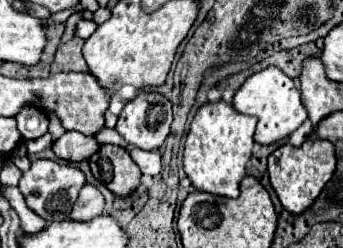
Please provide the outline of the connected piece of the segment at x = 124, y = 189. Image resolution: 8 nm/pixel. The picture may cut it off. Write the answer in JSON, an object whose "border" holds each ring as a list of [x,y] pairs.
{"border":[[[103,144],[97,154],[89,158],[93,176],[109,188],[117,198],[127,198],[141,184],[141,170],[121,146]]]}

